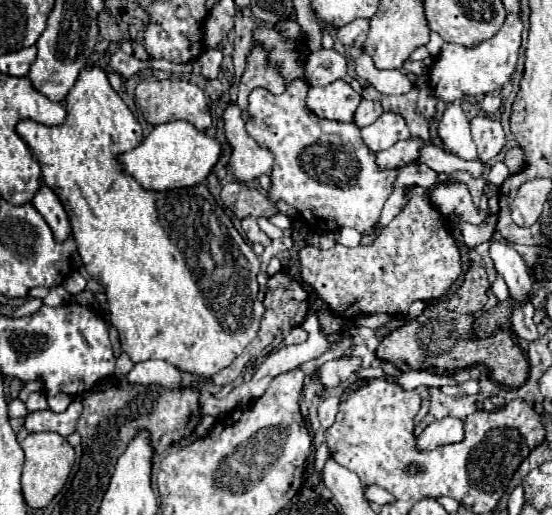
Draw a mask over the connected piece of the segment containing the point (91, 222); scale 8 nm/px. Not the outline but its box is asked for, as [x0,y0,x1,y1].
[17,67,265,377]

